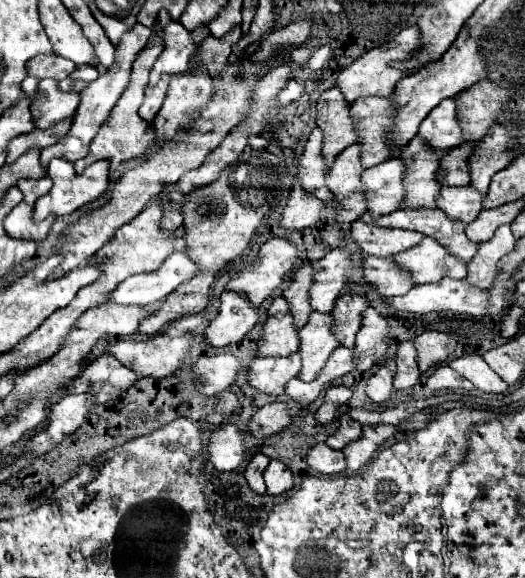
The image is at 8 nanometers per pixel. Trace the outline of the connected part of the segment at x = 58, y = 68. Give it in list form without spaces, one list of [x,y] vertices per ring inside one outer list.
[[[38,54],[38,56],[34,56],[32,60],[26,62],[28,76],[34,76],[38,80],[44,80],[44,78],[64,80],[76,68],[77,65],[74,62],[68,60],[68,58],[62,58],[58,54]]]

